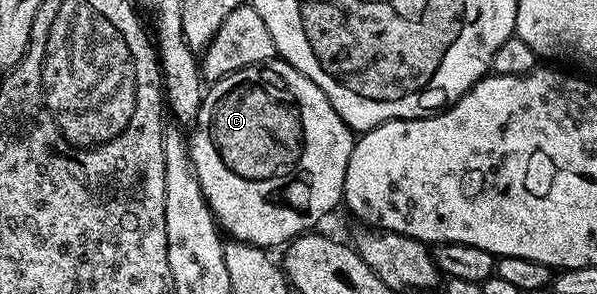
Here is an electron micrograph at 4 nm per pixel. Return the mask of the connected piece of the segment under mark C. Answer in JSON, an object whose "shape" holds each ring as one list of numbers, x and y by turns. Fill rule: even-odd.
{"shape":[[282,59,264,61,261,65,250,65,244,69,233,71,214,82,203,94,203,102,194,119,191,131,192,133,189,133,189,148,195,174,201,183,201,191,205,195,208,207,211,208,212,215,215,216,220,230,228,238,243,241,246,245,260,247,280,245,283,247,294,241,296,237,301,237,304,233,314,230,318,226,315,224,322,217,329,216,343,201,345,175,349,167,351,152,357,140,356,134,344,123,341,115,337,115,337,111,333,107,333,103,329,103,325,91,321,91,321,87,317,87,317,83,313,83,313,79,301,75,301,71,293,68,288,61]]}

